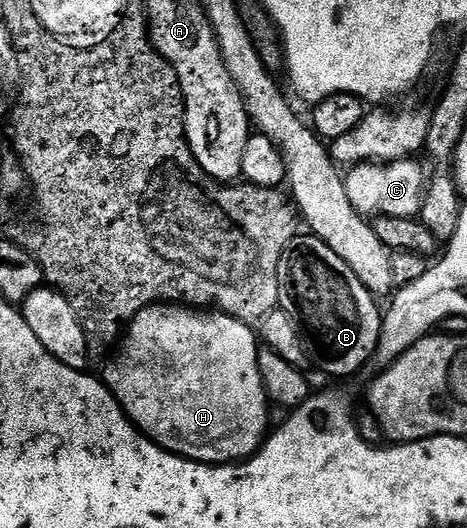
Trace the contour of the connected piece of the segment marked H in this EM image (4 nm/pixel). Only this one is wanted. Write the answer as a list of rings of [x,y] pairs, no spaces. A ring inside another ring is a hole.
[[[155,304],[152,306],[146,306],[143,310],[139,310],[137,316],[131,320],[128,324],[128,329],[125,331],[124,337],[117,343],[116,349],[113,351],[112,359],[114,362],[107,361],[106,374],[104,373],[104,381],[106,386],[111,392],[114,393],[114,399],[121,404],[126,415],[130,418],[131,422],[146,435],[152,442],[157,442],[159,446],[163,446],[165,450],[171,450],[173,454],[178,454],[182,458],[190,458],[194,462],[208,462],[211,464],[237,464],[247,458],[252,457],[257,450],[262,446],[264,439],[268,434],[268,399],[266,396],[266,389],[262,383],[262,377],[260,376],[260,368],[258,367],[258,351],[260,349],[259,339],[256,337],[249,325],[240,320],[236,320],[230,314],[223,314],[221,312],[215,312],[210,308],[191,308],[185,304]]]

